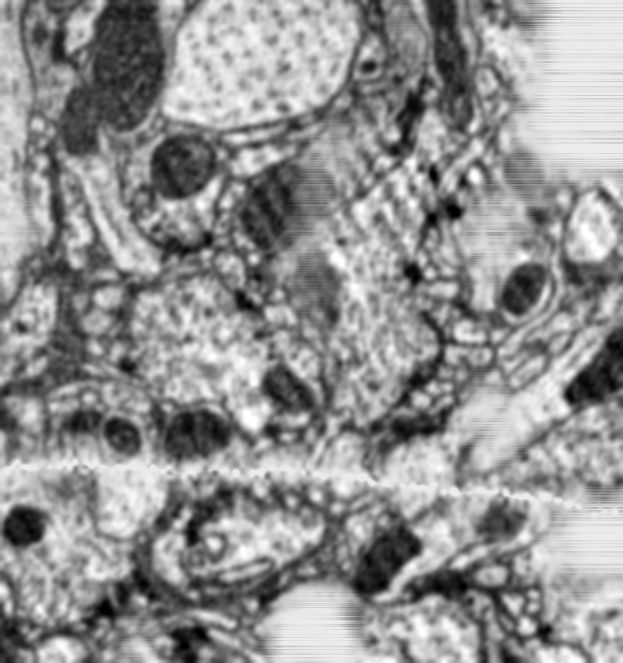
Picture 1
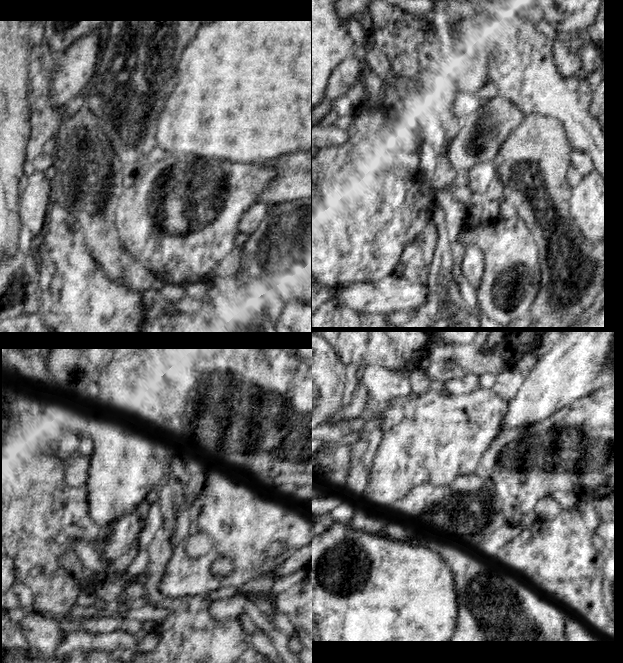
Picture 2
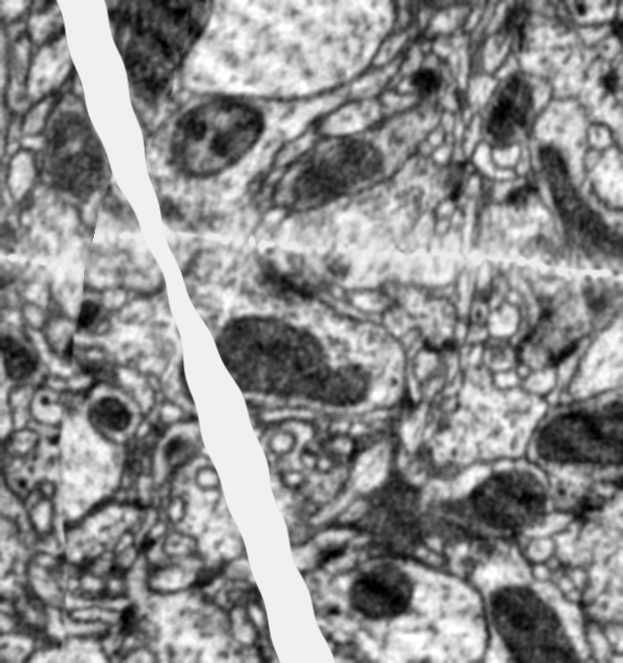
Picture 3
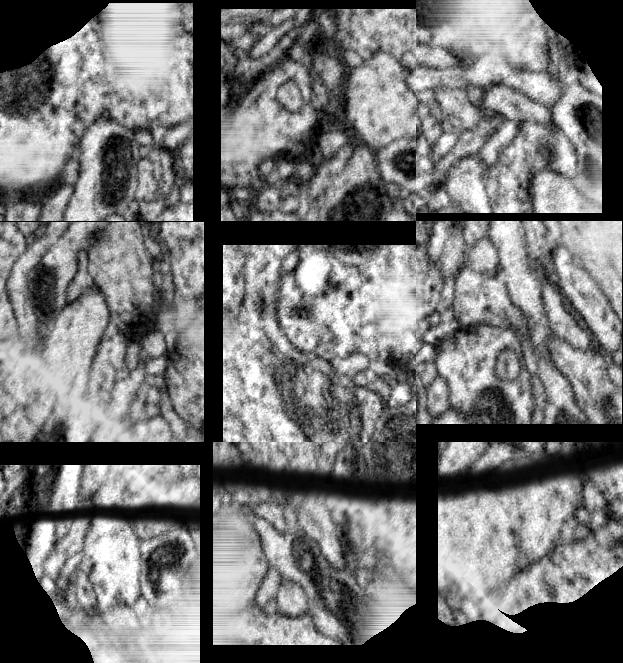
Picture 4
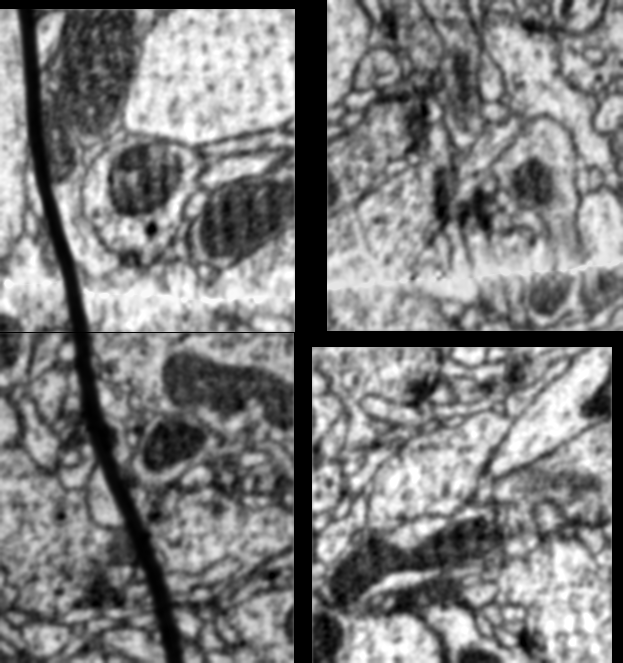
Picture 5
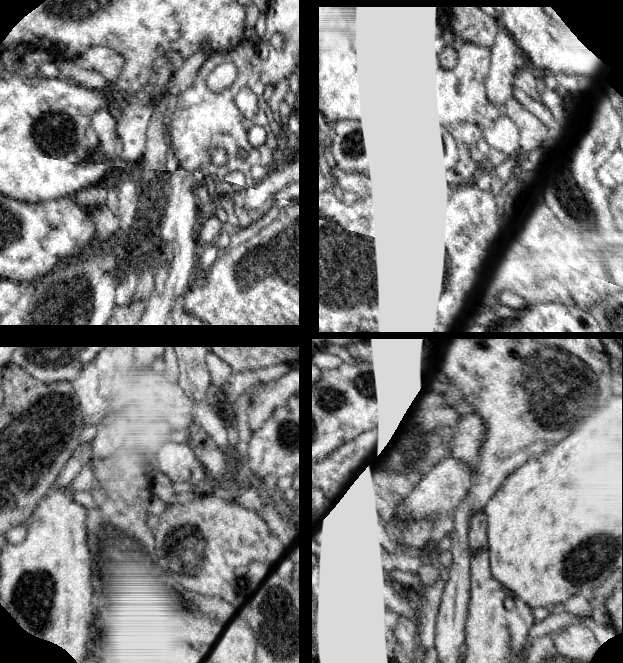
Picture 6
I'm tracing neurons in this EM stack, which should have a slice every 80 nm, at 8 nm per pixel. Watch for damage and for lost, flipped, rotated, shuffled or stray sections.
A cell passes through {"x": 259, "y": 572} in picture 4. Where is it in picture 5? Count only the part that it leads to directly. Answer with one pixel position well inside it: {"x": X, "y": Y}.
{"x": 539, "y": 170}

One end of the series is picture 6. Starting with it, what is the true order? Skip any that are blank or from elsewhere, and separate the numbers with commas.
6, 3, 2, 5, 1, 4

